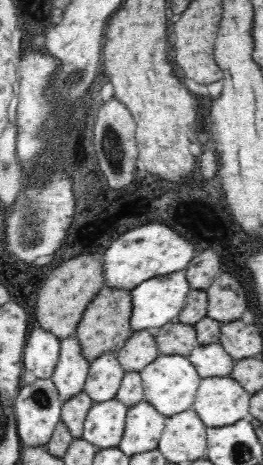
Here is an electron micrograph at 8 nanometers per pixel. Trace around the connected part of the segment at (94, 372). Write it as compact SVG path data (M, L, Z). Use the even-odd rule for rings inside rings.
M103 355L90 364L84 392L93 403L107 403L116 398L124 376L117 355Z

